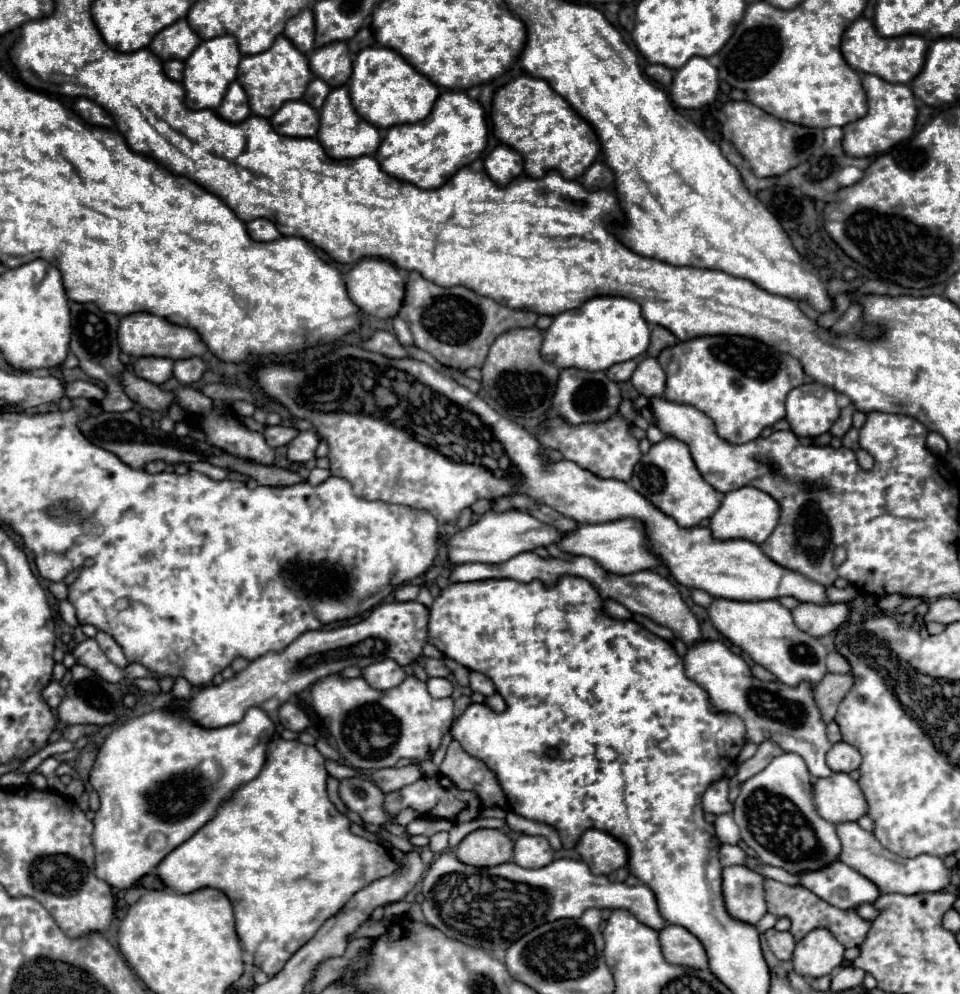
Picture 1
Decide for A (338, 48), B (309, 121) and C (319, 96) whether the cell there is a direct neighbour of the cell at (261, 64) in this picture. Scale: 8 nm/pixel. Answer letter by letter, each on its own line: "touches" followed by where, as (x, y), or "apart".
A: touches (309, 66)
B: touches (282, 105)
C: touches (306, 87)

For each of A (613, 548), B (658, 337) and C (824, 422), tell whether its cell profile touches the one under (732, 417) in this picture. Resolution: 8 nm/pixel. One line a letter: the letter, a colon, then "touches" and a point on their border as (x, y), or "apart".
A: apart
B: touches (667, 347)
C: touches (787, 395)

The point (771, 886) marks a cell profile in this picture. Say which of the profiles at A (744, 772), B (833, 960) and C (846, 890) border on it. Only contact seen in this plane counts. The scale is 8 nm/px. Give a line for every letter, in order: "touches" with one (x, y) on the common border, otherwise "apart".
A: apart
B: touches (828, 931)
C: touches (824, 899)

